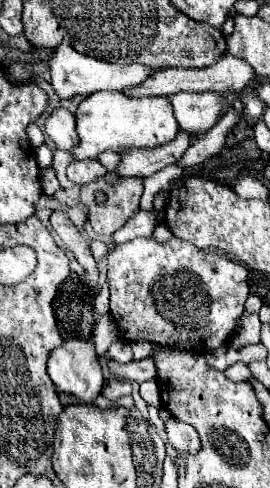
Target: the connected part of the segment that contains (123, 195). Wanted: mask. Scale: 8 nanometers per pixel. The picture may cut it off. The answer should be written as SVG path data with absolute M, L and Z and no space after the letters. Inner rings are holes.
M104 178L82 186L80 200L86 204L90 212L90 224L96 234L112 236L116 230L124 226L124 222L138 212L140 196L142 196L140 178L122 178L118 184L104 184ZM102 192L106 196L104 204L96 204L96 194Z

